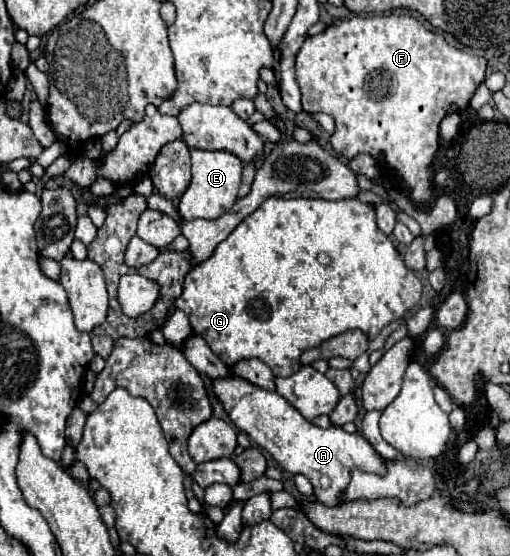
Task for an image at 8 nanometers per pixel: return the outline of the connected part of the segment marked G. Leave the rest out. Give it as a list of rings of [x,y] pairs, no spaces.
[[[269,197],[261,203],[261,207],[257,211],[253,211],[249,217],[245,217],[233,231],[231,235],[221,241],[215,249],[215,253],[203,261],[201,265],[197,265],[183,283],[183,293],[175,299],[175,307],[183,309],[193,325],[193,329],[207,341],[207,345],[211,347],[211,351],[225,363],[225,365],[233,365],[239,359],[259,359],[263,363],[267,363],[273,371],[273,375],[277,377],[289,377],[291,373],[295,373],[299,369],[299,355],[305,349],[311,347],[319,347],[319,343],[323,343],[329,337],[341,335],[345,331],[353,331],[359,329],[367,335],[367,339],[375,339],[381,329],[389,323],[393,323],[395,319],[401,319],[409,309],[413,309],[421,299],[421,281],[415,277],[415,273],[411,273],[405,265],[403,259],[399,255],[399,251],[395,249],[393,241],[389,239],[389,235],[385,235],[375,221],[375,209],[361,203],[359,199],[343,199],[343,201],[325,201],[325,199],[279,199],[279,197]]]

